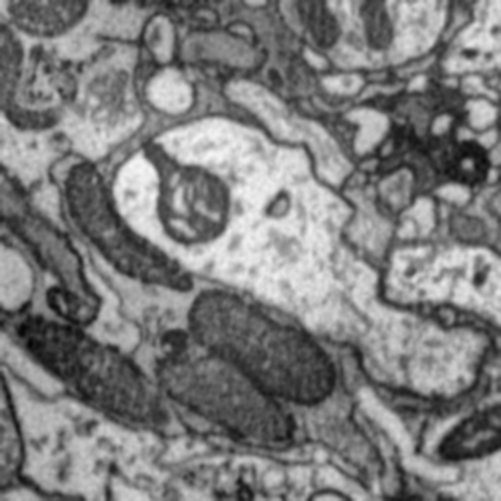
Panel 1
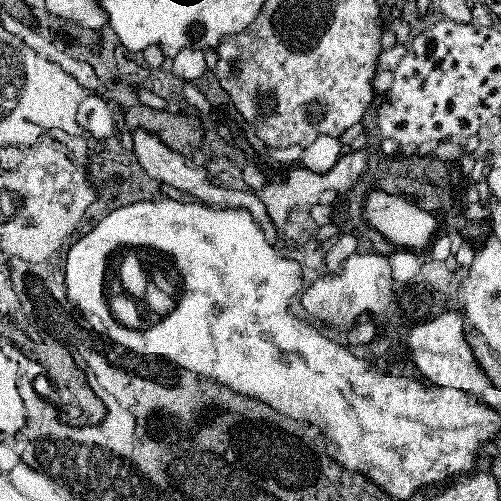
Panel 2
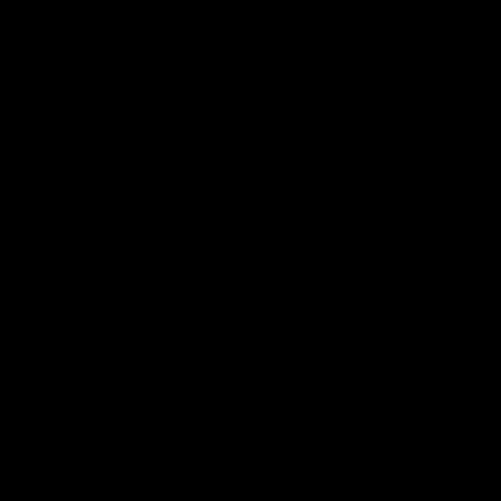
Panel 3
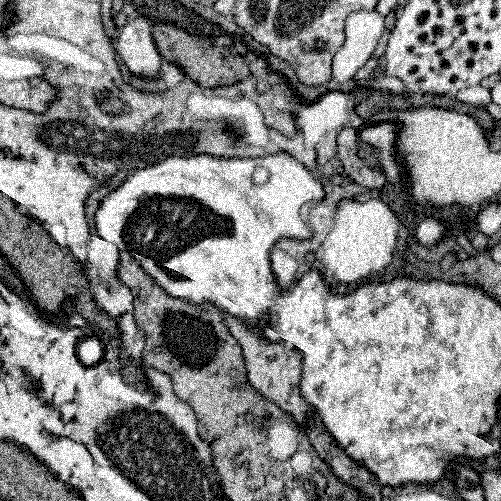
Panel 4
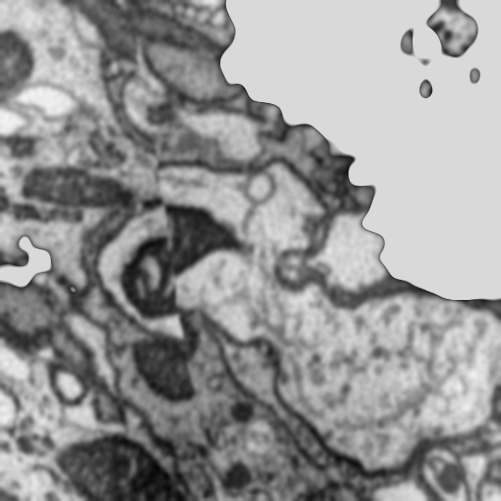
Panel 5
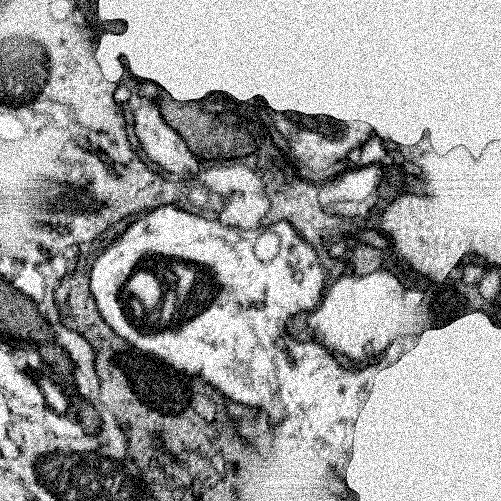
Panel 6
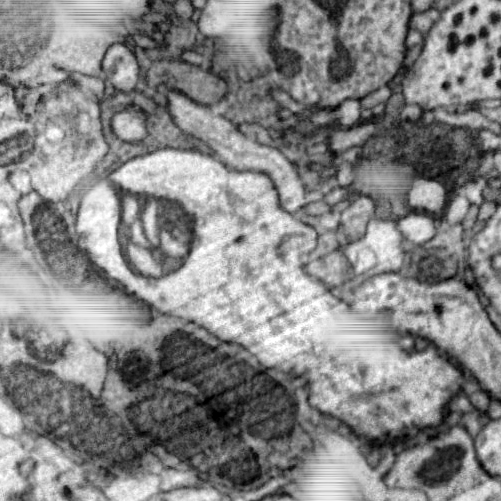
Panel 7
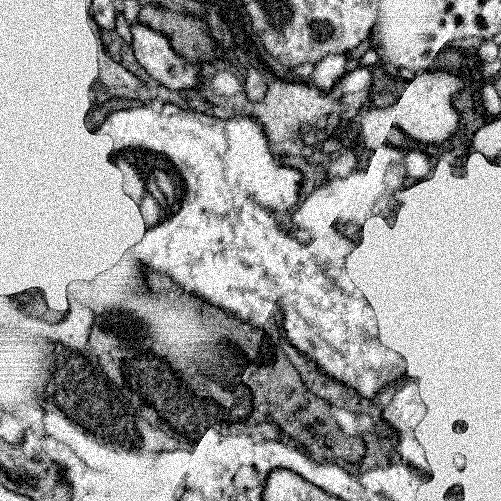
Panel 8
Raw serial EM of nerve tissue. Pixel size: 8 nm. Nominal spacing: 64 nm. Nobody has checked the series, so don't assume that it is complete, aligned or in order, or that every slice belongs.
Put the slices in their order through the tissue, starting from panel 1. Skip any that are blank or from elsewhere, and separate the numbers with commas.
1, 7, 2, 8, 6, 5, 4

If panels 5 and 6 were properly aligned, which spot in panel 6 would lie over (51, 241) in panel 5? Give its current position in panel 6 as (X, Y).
(52, 252)

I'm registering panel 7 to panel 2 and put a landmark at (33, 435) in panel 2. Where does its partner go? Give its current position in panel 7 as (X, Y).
(10, 370)

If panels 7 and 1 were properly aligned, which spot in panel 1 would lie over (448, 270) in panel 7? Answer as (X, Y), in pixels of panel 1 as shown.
(489, 237)

